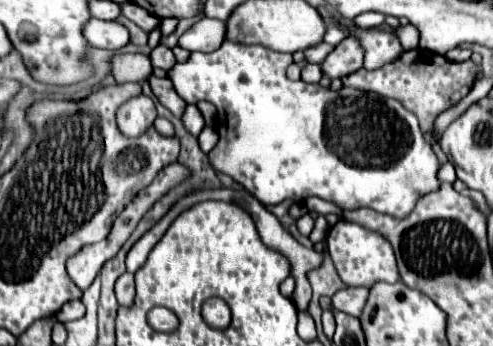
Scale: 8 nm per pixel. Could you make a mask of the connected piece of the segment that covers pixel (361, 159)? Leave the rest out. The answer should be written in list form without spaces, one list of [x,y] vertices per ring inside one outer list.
[[[224,40],[218,50],[210,54],[192,52],[186,62],[176,64],[168,72],[178,96],[186,104],[206,100],[218,110],[220,140],[208,154],[210,164],[218,172],[232,176],[240,186],[262,200],[264,206],[280,204],[284,200],[302,202],[306,196],[318,196],[346,210],[372,208],[394,218],[408,216],[420,196],[438,190],[440,182],[436,172],[440,162],[432,144],[424,138],[418,118],[410,110],[406,110],[398,100],[384,98],[376,92],[364,92],[348,86],[334,92],[320,84],[288,80],[286,68],[290,64],[292,54]]]

